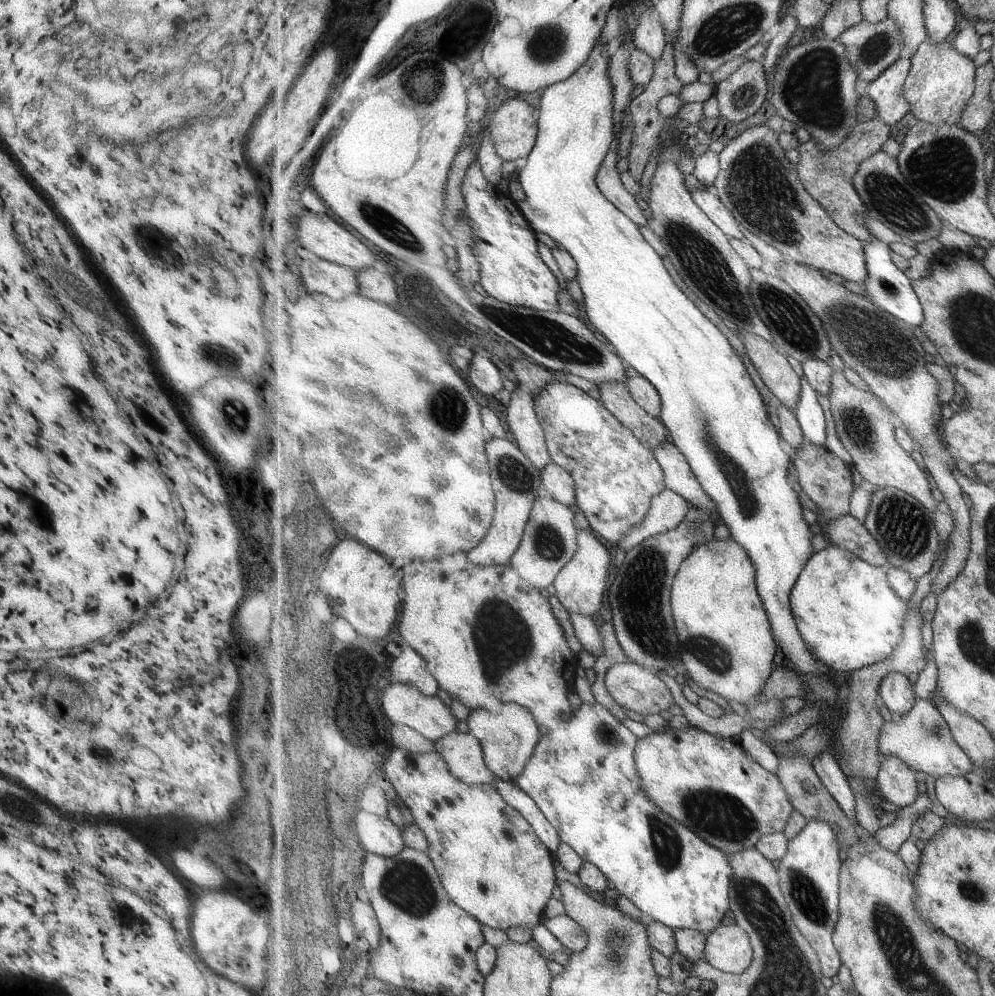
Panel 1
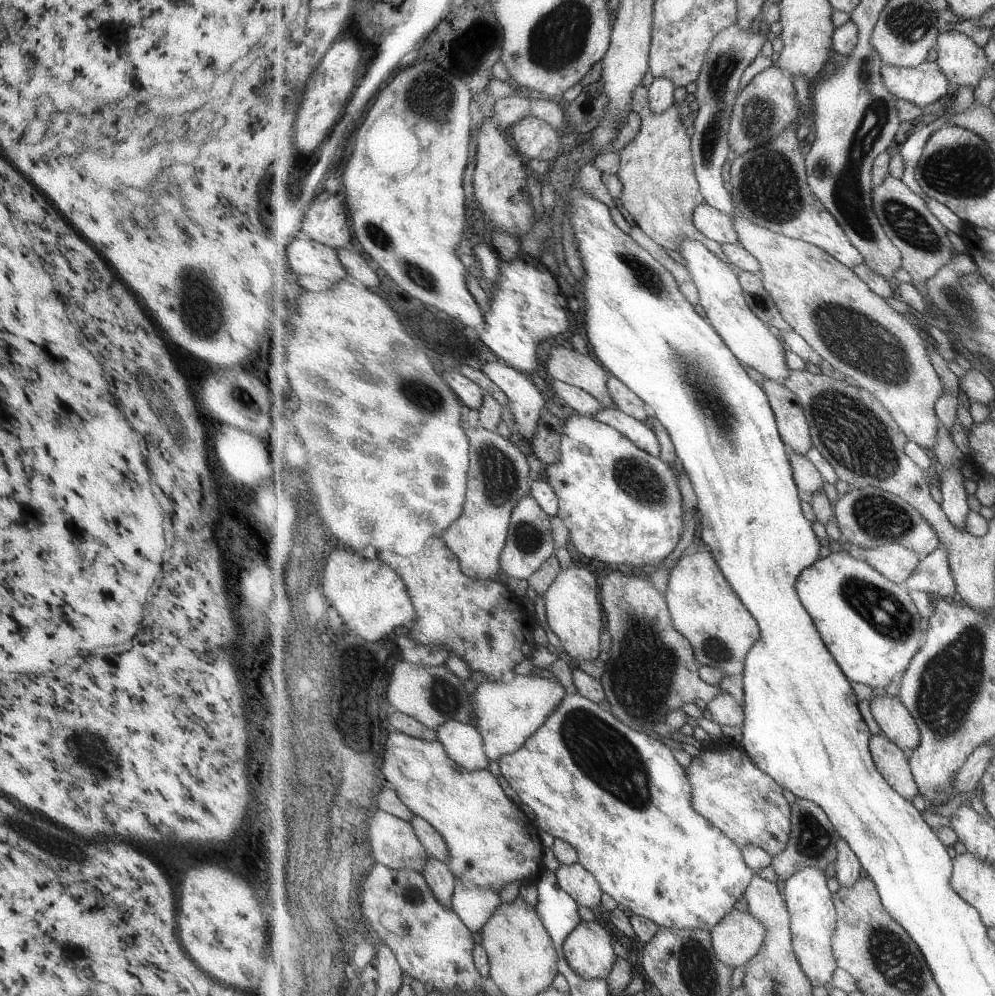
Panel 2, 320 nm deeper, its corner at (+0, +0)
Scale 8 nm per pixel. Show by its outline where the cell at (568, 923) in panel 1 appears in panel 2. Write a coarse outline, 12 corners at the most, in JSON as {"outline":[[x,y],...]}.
{"outline":[[581,921],[564,940],[582,979],[606,979],[618,956],[599,922]]}

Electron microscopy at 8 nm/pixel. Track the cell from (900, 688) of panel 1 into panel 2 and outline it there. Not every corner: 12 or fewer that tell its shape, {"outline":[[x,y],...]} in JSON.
{"outline":[[873,698],[882,733],[907,753],[919,746],[920,728],[901,699]]}

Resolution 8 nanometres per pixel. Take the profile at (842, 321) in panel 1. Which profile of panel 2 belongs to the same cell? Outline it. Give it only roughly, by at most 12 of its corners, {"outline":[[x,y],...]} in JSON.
{"outline":[[737,212],[783,318],[933,448],[945,392],[912,314]]}

